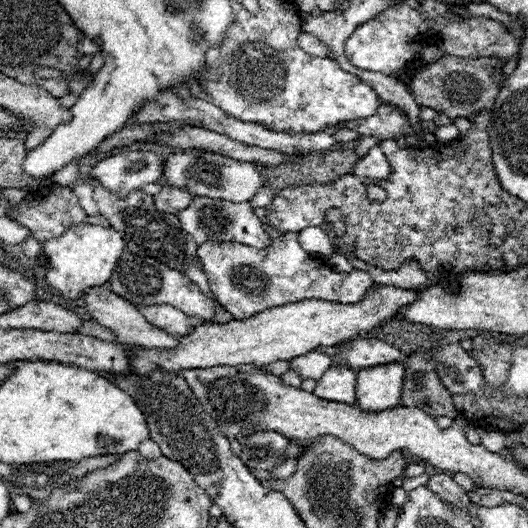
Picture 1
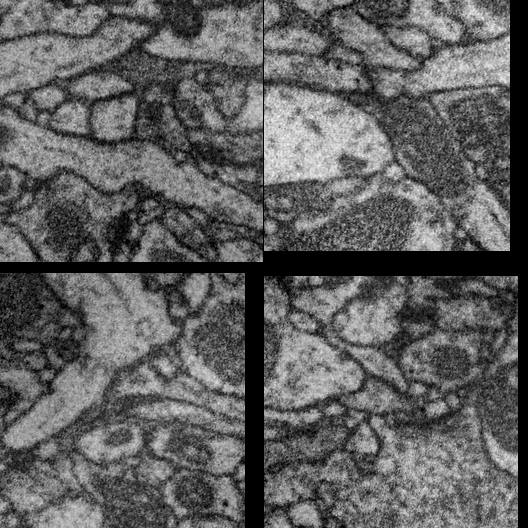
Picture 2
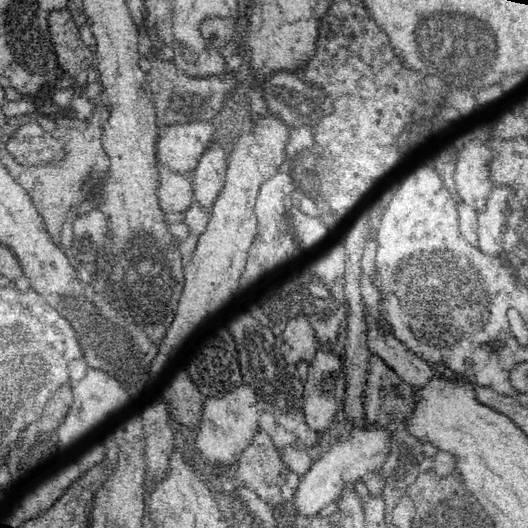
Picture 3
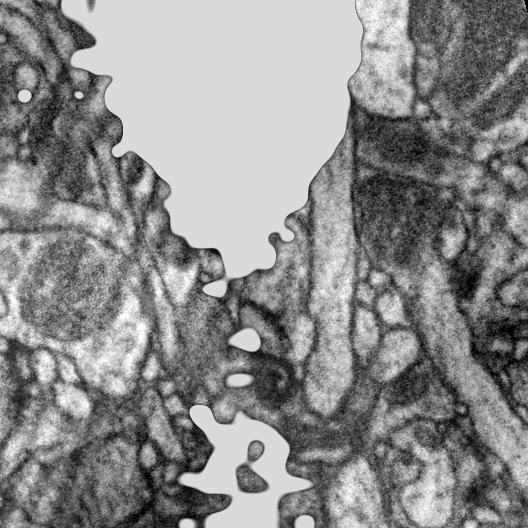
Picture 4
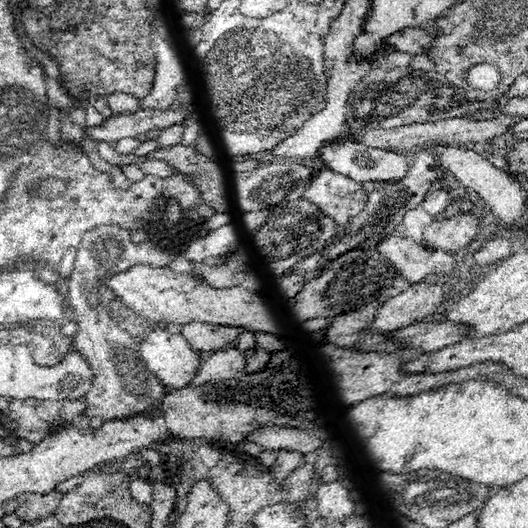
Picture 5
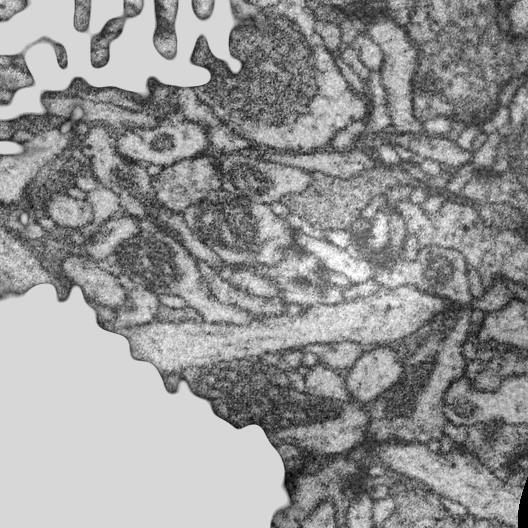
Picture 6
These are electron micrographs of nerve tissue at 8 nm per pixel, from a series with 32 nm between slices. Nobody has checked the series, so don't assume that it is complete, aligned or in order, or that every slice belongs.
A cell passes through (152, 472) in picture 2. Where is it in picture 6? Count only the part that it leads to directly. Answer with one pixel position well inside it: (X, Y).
(189, 182)

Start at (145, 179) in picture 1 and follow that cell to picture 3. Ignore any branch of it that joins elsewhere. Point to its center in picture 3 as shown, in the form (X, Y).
(324, 395)

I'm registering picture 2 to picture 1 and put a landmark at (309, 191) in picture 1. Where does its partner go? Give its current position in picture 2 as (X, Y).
(298, 466)

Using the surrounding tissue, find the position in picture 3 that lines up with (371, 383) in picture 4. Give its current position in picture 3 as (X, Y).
(221, 128)

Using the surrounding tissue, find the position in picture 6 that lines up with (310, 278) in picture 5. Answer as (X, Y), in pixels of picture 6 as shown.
(192, 262)

